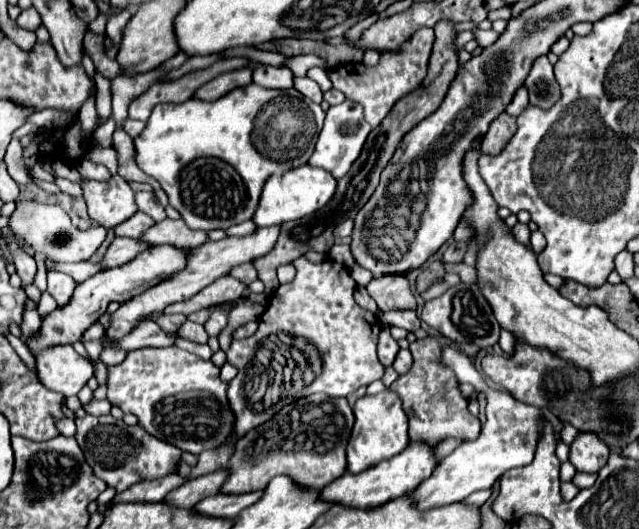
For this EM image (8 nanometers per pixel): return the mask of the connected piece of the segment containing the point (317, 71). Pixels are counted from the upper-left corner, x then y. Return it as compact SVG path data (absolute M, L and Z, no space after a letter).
M311 68L311 70L307 72L307 76L309 76L309 78L313 78L313 80L321 86L321 90L323 90L323 92L327 92L327 90L331 88L331 80L329 80L329 76L327 76L325 68Z

